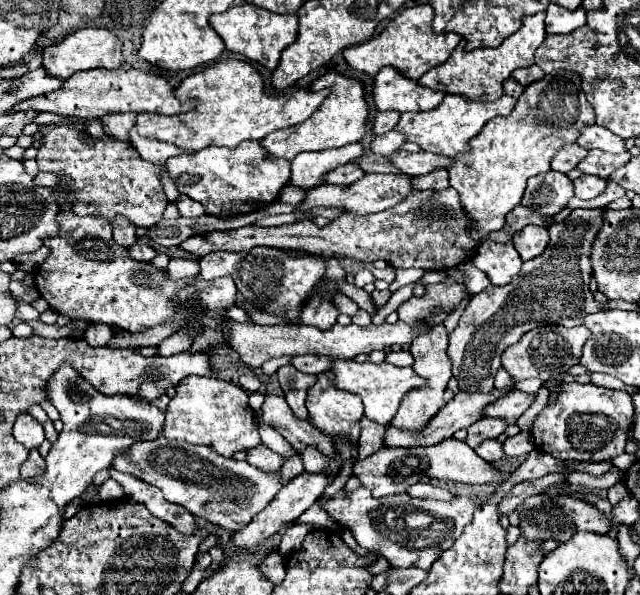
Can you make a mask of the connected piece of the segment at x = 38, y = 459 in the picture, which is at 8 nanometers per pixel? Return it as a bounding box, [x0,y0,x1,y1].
[21,448,43,478]

